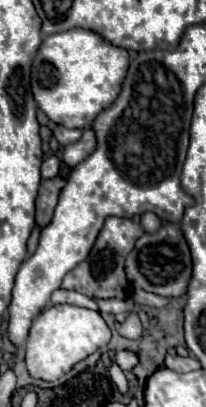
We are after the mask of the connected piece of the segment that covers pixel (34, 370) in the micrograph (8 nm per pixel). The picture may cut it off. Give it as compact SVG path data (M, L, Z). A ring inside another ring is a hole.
M50 305L32 321L26 341L26 367L34 379L54 381L68 373L78 361L108 345L110 329L102 315L94 309L76 305Z

